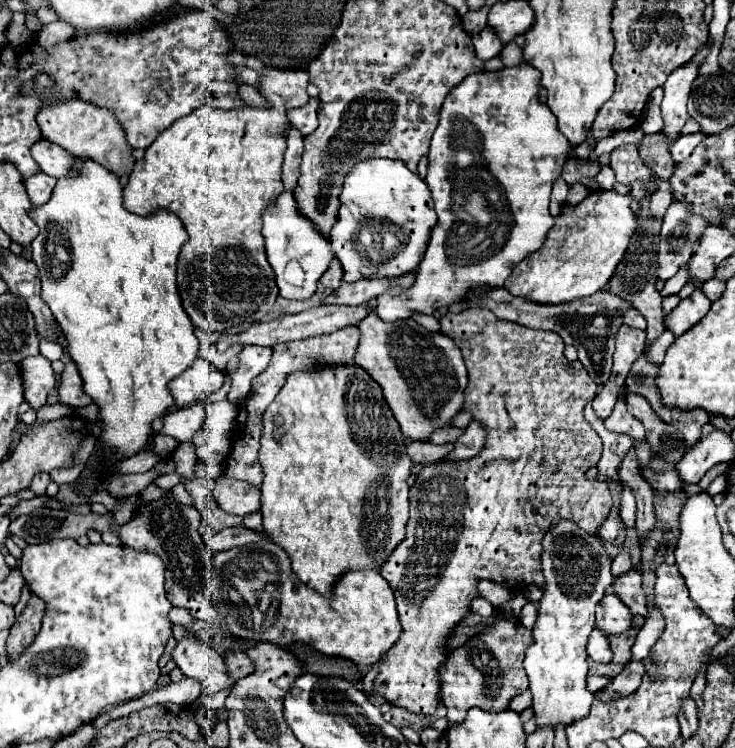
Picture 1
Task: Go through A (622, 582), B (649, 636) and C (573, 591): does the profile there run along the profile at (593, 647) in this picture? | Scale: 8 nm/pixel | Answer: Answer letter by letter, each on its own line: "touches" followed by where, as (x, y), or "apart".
A: apart
B: apart
C: touches (586, 645)

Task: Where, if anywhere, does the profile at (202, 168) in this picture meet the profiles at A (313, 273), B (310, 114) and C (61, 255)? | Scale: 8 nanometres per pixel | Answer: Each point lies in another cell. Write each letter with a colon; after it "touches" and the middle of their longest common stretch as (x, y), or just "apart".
A: touches (264, 244)
B: touches (293, 108)
C: touches (178, 253)

